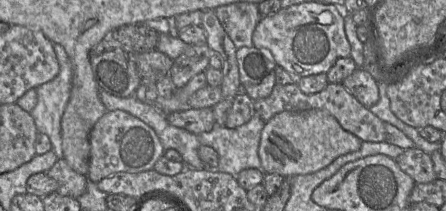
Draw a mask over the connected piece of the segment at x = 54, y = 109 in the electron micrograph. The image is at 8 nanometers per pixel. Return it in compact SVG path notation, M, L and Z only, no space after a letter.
M52 42L59 64L58 74L36 87L37 103L30 112L38 132L48 136L56 157L63 158L61 118L72 87L72 66L64 48Z

